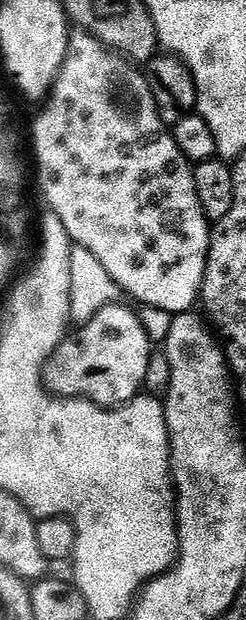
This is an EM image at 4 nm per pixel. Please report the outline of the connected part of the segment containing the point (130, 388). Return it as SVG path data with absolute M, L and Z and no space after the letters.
M130 304L106 305L89 324L78 330L79 334L68 336L55 348L55 355L45 366L45 385L56 397L82 397L84 402L104 407L123 407L133 398L140 396L145 386L145 375L153 356L153 342L143 326L142 316L130 309Z

